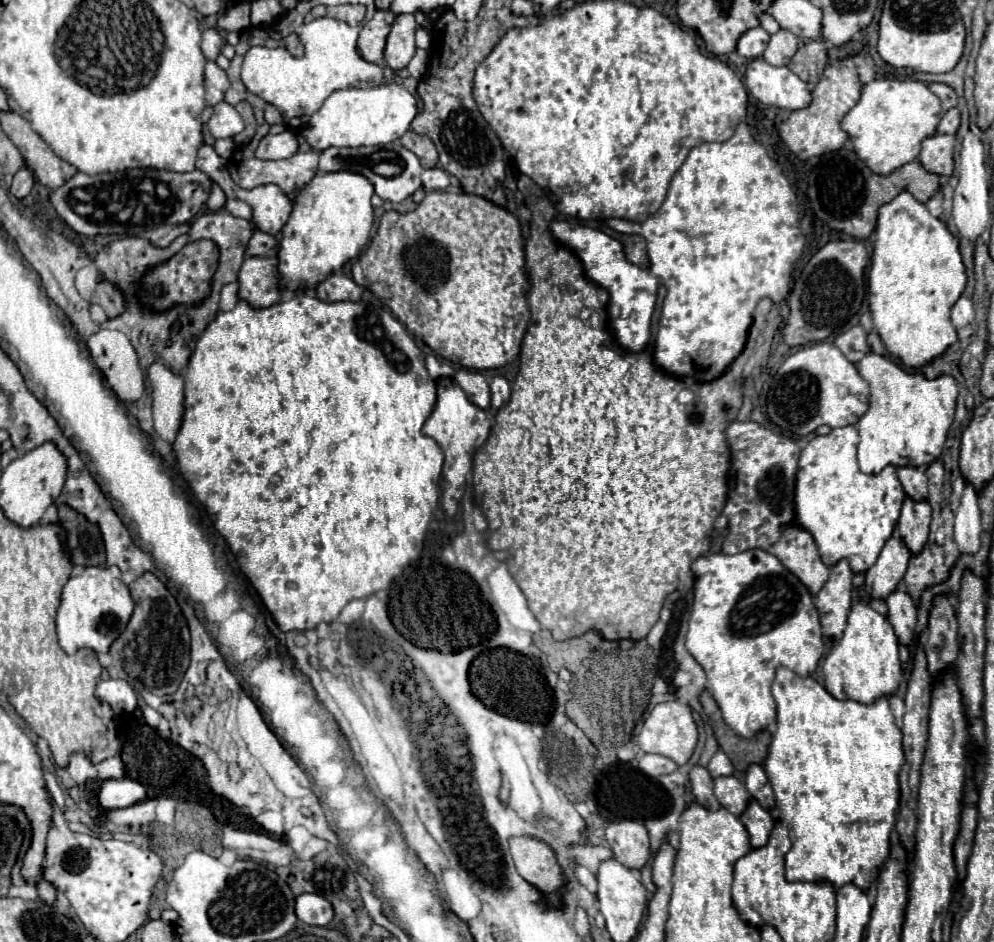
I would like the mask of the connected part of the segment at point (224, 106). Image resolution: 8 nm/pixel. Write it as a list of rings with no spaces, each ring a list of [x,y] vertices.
[[[219,102],[213,108],[213,114],[211,114],[207,128],[215,140],[217,138],[233,138],[235,134],[239,134],[243,130],[243,120],[231,104]]]

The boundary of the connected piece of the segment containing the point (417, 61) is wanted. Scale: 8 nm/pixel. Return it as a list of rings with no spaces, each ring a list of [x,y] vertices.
[[[417,50],[417,54],[415,54],[415,58],[409,62],[409,66],[407,66],[407,70],[409,70],[409,76],[413,76],[415,80],[423,80],[425,78],[425,74],[429,72],[429,68],[427,68],[427,52],[425,50]]]

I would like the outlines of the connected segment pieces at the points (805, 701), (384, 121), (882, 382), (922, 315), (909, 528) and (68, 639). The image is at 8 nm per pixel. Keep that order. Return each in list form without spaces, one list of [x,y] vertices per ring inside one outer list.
[[[779,666],[773,680],[777,702],[777,728],[765,758],[765,772],[781,810],[781,820],[789,826],[793,848],[785,856],[785,876],[789,882],[829,880],[835,888],[853,882],[867,890],[873,870],[881,868],[891,848],[891,828],[899,806],[899,770],[905,762],[901,730],[889,708],[887,696],[871,704],[833,698],[815,678],[799,676]]]
[[[383,82],[375,88],[347,88],[333,92],[323,106],[311,116],[307,128],[301,132],[309,146],[317,152],[331,146],[377,146],[389,144],[401,138],[413,118],[417,116],[417,100],[415,96],[395,82]]]
[[[873,350],[857,362],[857,370],[871,388],[869,410],[857,422],[861,436],[859,468],[865,474],[875,474],[887,464],[927,466],[931,460],[937,460],[953,422],[957,380],[947,374],[935,380],[927,380],[923,374],[907,374],[901,366]]]
[[[901,190],[891,202],[883,204],[875,224],[875,246],[869,266],[869,308],[873,316],[873,328],[879,332],[887,350],[903,360],[905,366],[919,368],[941,356],[955,340],[957,330],[951,324],[951,306],[959,300],[967,276],[959,252],[959,240],[949,232],[941,218],[931,216],[927,206],[915,200],[907,190]]]
[[[907,496],[897,522],[897,534],[903,538],[911,554],[919,552],[919,548],[923,548],[923,544],[927,542],[929,522],[931,522],[931,504],[927,500],[913,500],[911,496]]]
[[[85,568],[81,576],[71,578],[61,594],[61,606],[57,610],[57,634],[59,646],[67,654],[75,654],[81,648],[95,652],[107,652],[111,642],[123,632],[133,612],[133,600],[129,588],[121,582],[119,568]]]

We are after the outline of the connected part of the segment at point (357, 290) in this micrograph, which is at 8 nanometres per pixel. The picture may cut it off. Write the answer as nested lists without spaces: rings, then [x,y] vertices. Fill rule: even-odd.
[[[333,272],[323,282],[317,284],[317,298],[325,302],[341,302],[341,300],[359,300],[363,288],[357,286],[351,278]]]

